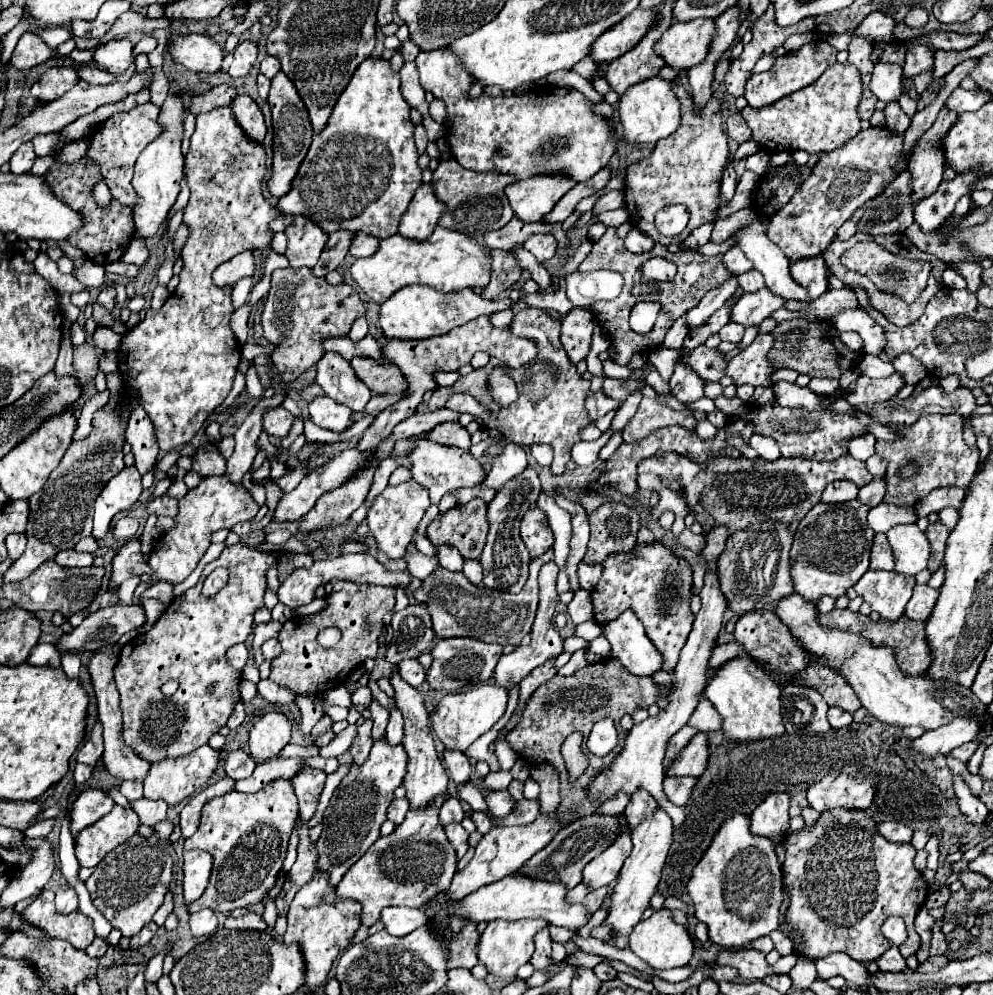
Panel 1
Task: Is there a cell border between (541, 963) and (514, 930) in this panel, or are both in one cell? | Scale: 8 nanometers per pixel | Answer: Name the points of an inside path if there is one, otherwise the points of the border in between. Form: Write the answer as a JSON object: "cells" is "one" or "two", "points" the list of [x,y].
{"cells":"two","points":[[529,963],[534,953],[533,937],[544,926],[547,926],[548,924]]}

